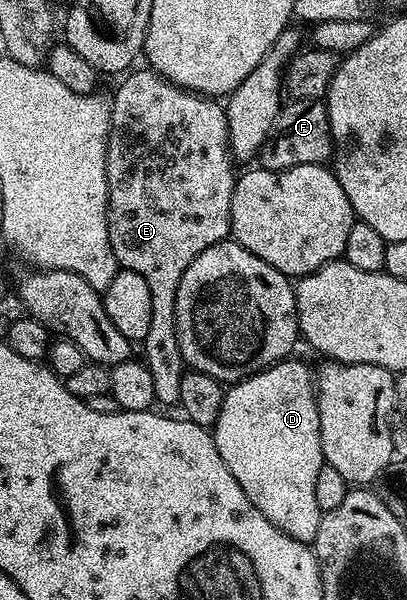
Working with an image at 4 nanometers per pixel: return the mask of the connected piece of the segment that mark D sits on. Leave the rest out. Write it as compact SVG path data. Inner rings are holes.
M297 358L280 359L259 373L232 384L225 392L223 409L219 409L217 425L212 428L211 434L219 449L219 457L223 457L227 469L231 469L235 481L239 481L239 489L247 493L251 505L255 505L255 509L259 509L271 525L283 529L283 533L292 539L312 544L319 533L323 514L319 501L315 501L315 477L319 477L319 469L326 466L326 462L319 437L315 371Z

